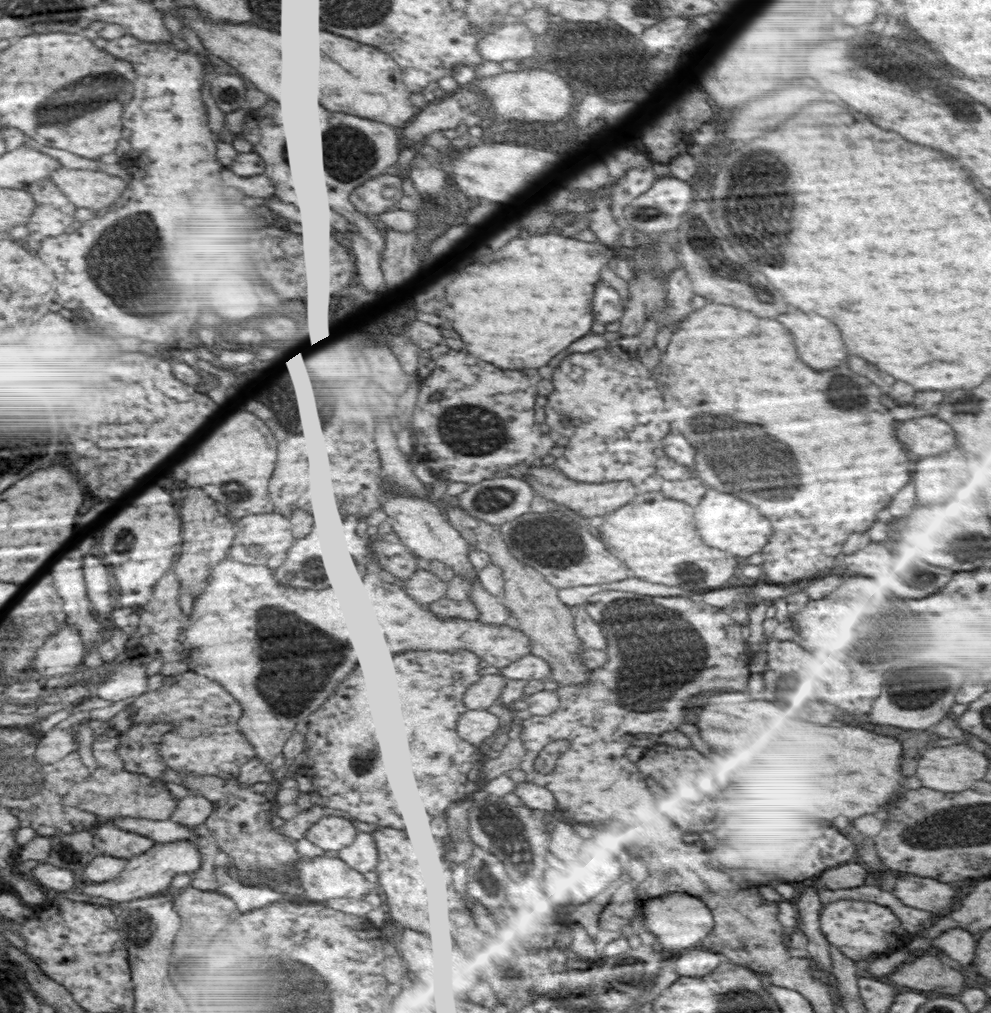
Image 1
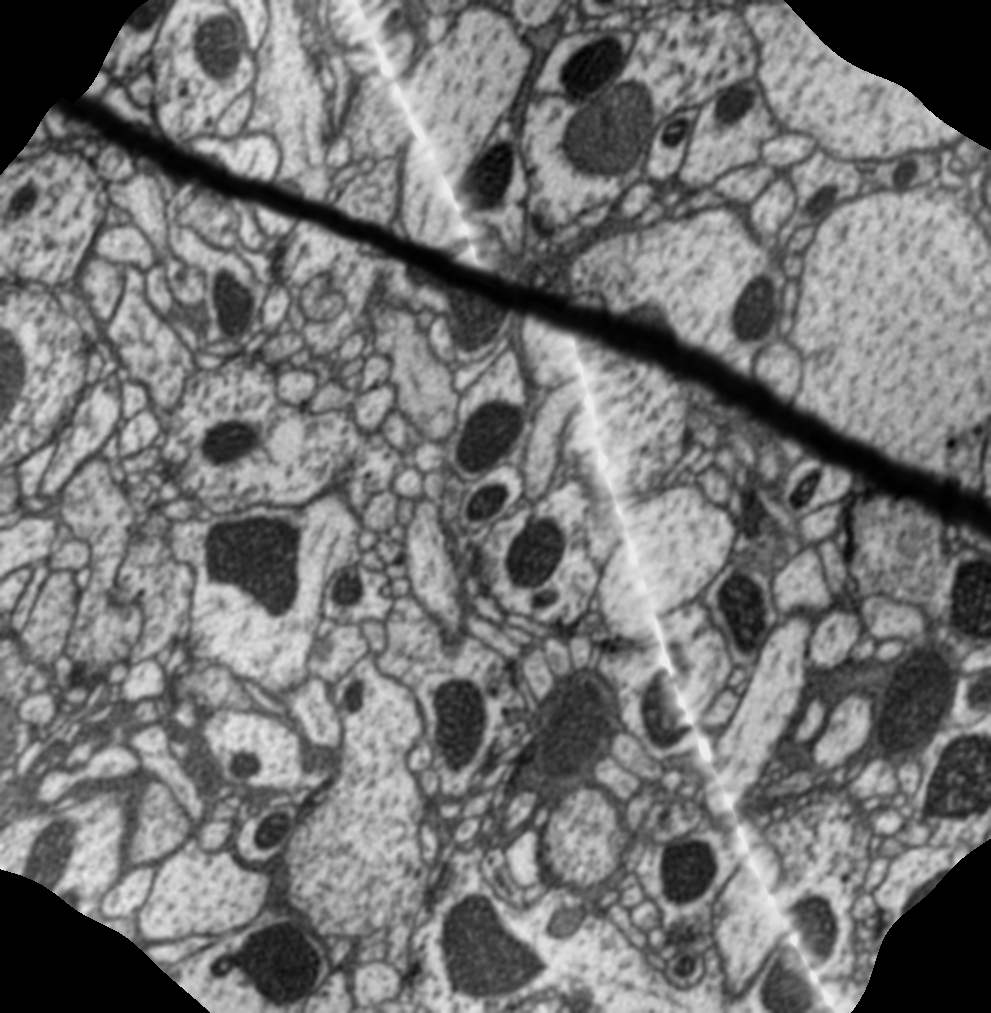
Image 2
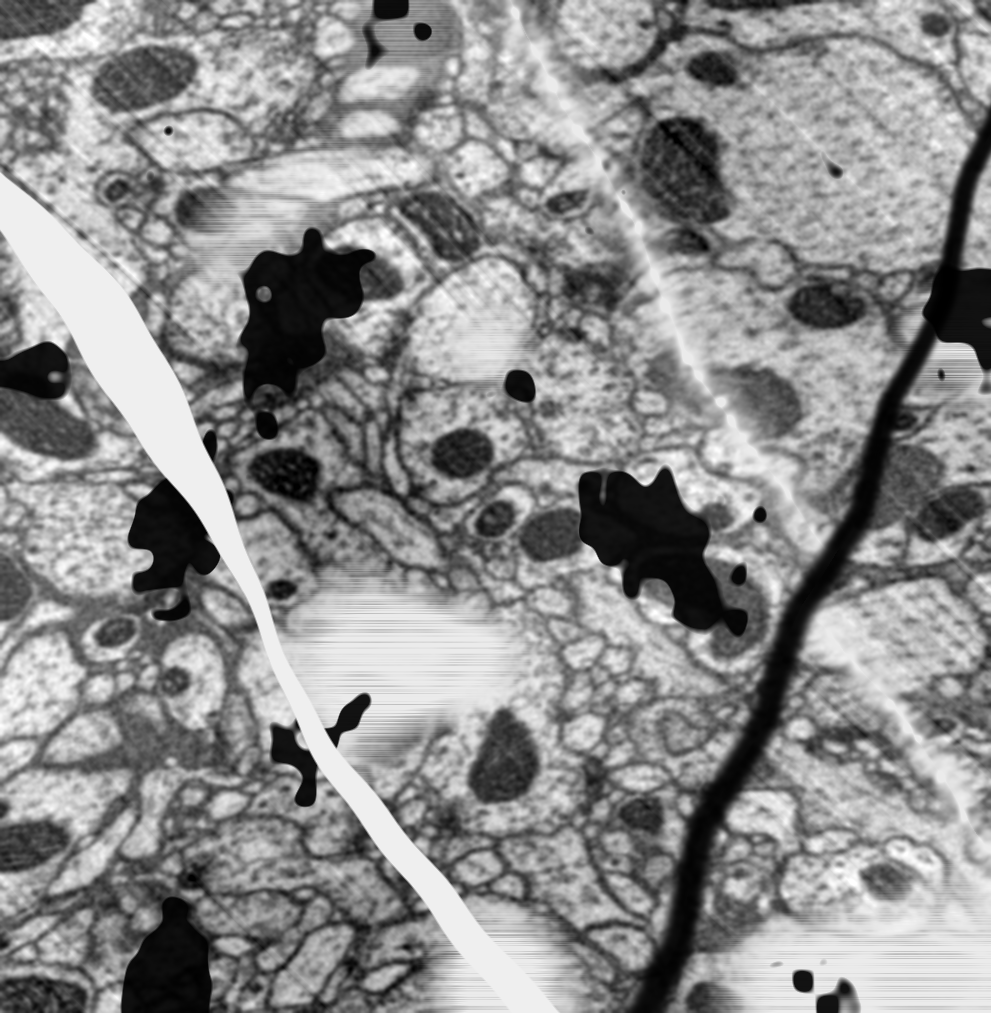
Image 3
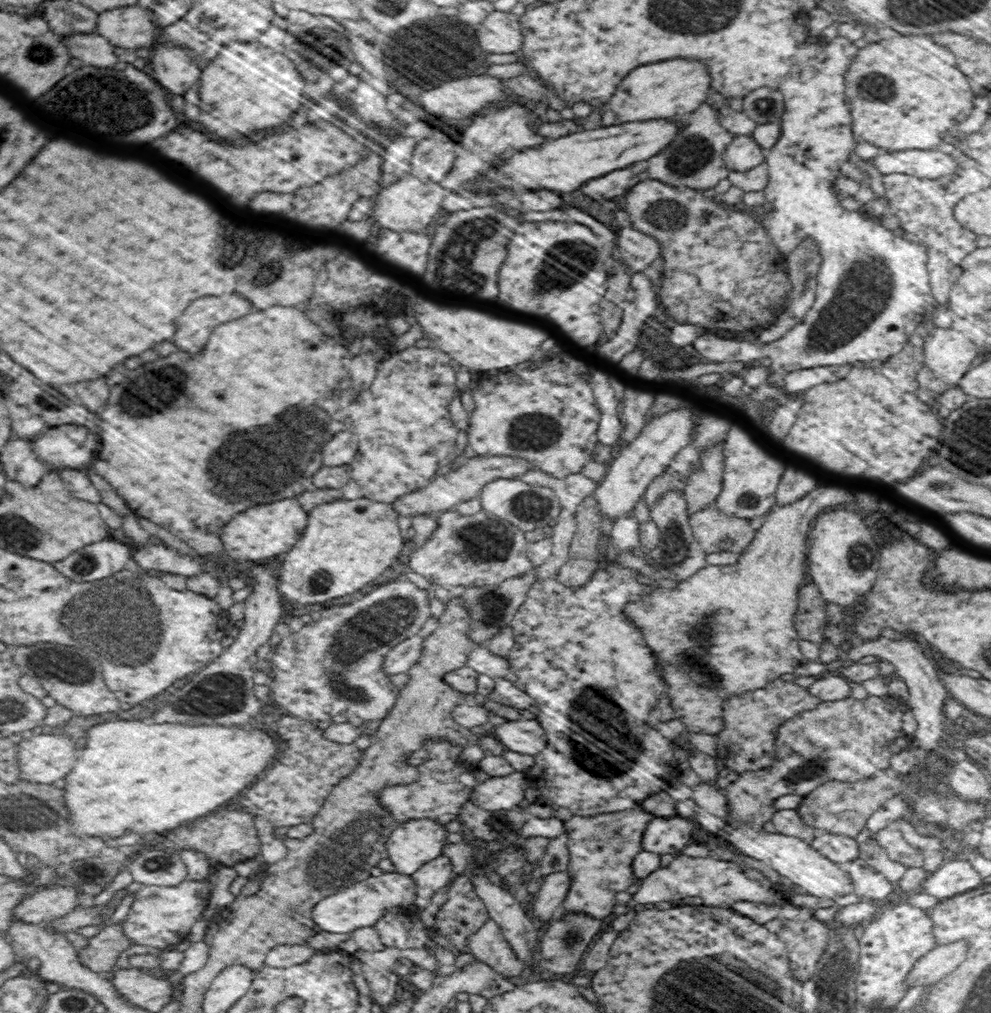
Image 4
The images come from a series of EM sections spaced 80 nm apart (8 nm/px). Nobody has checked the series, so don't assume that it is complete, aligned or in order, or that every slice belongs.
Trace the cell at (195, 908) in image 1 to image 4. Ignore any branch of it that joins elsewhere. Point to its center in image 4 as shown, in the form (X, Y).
(807, 941)

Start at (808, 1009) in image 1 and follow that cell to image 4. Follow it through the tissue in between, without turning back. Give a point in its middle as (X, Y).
(233, 983)

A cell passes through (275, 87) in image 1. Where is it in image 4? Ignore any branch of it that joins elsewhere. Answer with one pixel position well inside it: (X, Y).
(665, 89)

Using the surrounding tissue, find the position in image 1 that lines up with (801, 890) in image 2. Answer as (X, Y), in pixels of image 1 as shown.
(383, 30)

